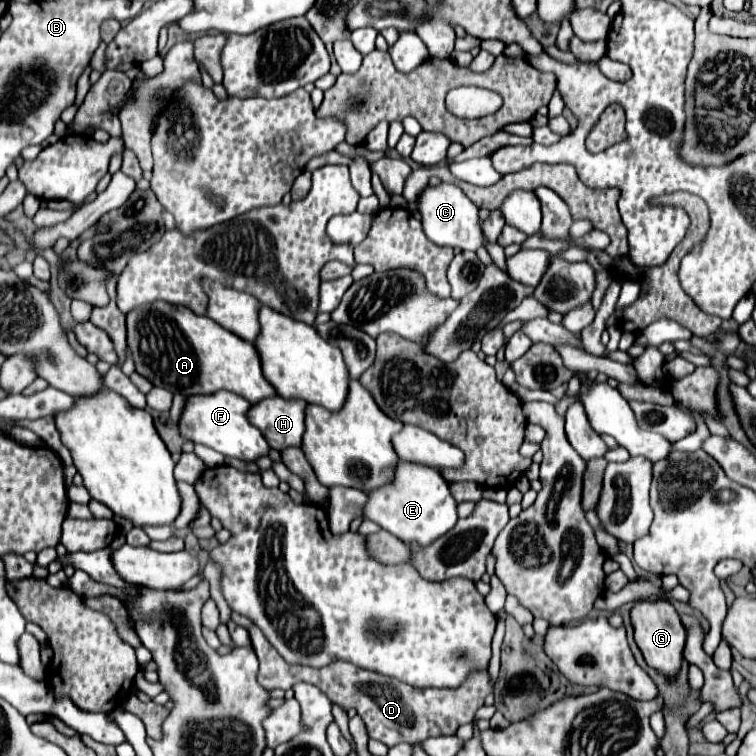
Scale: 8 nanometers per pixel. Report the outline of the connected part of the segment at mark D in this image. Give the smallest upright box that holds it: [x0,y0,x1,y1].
[232,614,490,746]

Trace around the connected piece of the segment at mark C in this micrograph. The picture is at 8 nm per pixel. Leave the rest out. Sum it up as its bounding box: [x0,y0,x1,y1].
[418,184,482,250]

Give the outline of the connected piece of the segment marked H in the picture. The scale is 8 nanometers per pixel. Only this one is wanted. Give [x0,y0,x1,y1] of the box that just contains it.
[248,396,304,450]

